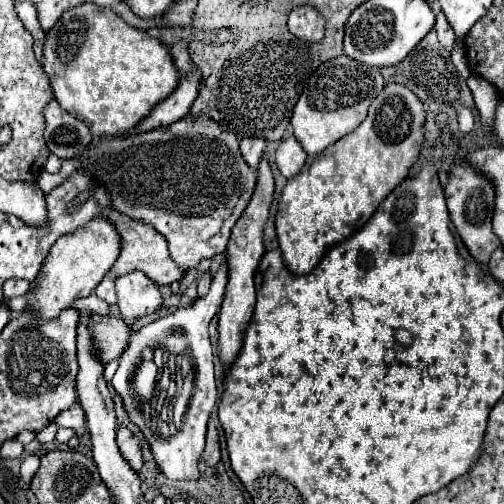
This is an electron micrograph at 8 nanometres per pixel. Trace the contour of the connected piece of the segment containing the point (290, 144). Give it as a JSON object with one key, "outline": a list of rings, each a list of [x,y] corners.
{"outline":[[[296,137],[284,139],[280,143],[280,147],[276,149],[276,165],[286,179],[296,175],[302,169],[304,161],[306,161],[306,153],[304,153],[302,145],[296,141]]]}

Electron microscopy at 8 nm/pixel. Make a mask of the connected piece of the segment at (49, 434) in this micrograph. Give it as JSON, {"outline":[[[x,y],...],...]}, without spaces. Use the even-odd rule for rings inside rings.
{"outline":[[[56,423],[46,425],[46,429],[42,429],[42,431],[38,431],[38,433],[36,433],[36,441],[38,441],[40,445],[50,445],[50,443],[54,443],[56,429],[58,429],[58,425],[56,425]]]}

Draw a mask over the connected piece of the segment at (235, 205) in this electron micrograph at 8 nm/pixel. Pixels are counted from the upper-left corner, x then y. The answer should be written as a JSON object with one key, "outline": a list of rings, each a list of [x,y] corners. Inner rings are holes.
{"outline":[[[190,115],[166,129],[154,129],[150,133],[130,137],[100,139],[98,145],[90,145],[90,149],[86,149],[82,167],[110,191],[114,209],[128,217],[152,223],[166,237],[170,255],[182,269],[194,269],[202,259],[212,259],[226,251],[232,227],[248,207],[258,179],[256,171],[244,161],[234,133],[222,131],[220,125],[208,117]]]}

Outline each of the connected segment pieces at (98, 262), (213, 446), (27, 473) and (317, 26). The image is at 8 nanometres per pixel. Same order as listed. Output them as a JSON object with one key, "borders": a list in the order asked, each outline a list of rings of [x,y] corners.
{"borders":[[[[96,217],[76,229],[74,233],[62,235],[50,249],[42,269],[40,269],[40,287],[36,291],[36,297],[32,301],[32,309],[36,309],[42,317],[52,319],[56,317],[62,309],[70,307],[70,303],[78,297],[88,297],[94,293],[98,283],[104,279],[106,273],[114,267],[118,261],[122,247],[122,237],[108,217]]],[[[208,423],[208,435],[206,435],[206,449],[202,453],[202,459],[206,461],[208,467],[214,467],[220,461],[220,443],[218,443],[218,433],[214,423]]],[[[30,457],[30,459],[22,461],[22,469],[20,469],[22,479],[24,479],[26,483],[30,483],[30,481],[32,481],[32,477],[36,475],[38,467],[40,467],[40,459],[32,459],[32,457]]],[[[296,7],[288,17],[288,29],[298,39],[316,43],[324,37],[324,21],[312,7]]]]}

